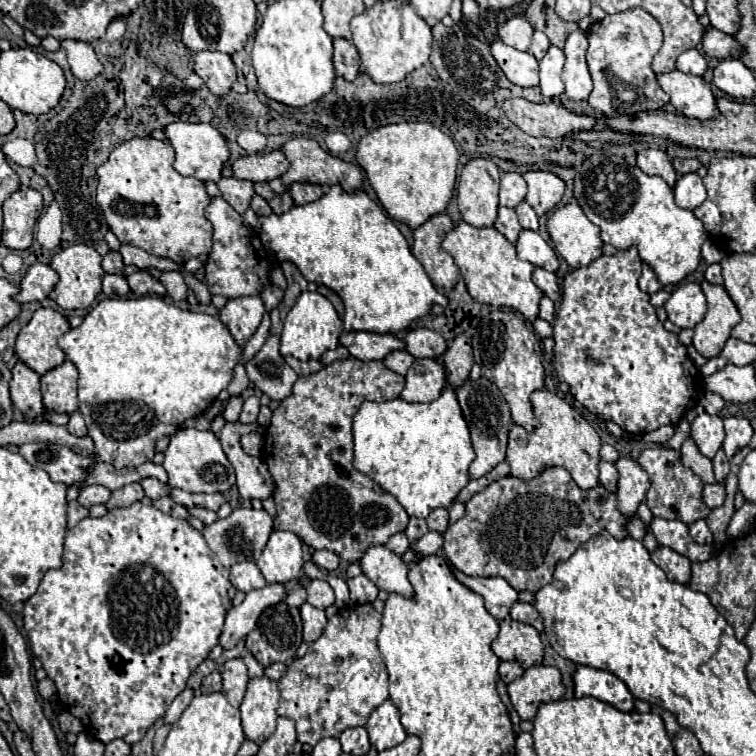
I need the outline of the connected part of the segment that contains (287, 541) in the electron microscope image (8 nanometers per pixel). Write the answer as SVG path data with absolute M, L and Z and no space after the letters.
M273 531L261 557L257 559L257 567L269 583L297 579L303 571L301 539L291 531Z

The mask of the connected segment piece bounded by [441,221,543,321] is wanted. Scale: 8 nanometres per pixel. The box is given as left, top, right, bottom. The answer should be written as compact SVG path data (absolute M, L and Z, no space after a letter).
M461 221L453 227L453 231L443 239L441 249L447 251L455 265L459 267L467 291L473 299L487 303L491 307L509 307L519 311L527 321L535 321L539 315L539 299L543 297L543 291L531 281L533 265L525 263L517 257L515 245L511 245L497 229L475 229L469 223Z

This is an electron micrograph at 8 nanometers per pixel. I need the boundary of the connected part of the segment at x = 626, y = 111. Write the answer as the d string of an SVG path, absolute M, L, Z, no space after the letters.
M639 7L607 15L603 21L595 21L587 29L587 39L587 65L593 77L589 105L595 111L605 117L631 117L643 111L657 111L669 103L669 95L659 87L651 69L651 61L663 43L661 27L653 15Z

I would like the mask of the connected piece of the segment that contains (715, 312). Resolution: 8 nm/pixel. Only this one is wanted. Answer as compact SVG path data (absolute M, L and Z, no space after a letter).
M701 283L701 289L707 297L707 315L695 327L693 347L705 359L711 359L721 353L731 329L741 321L741 315L721 285L711 287L709 283Z

